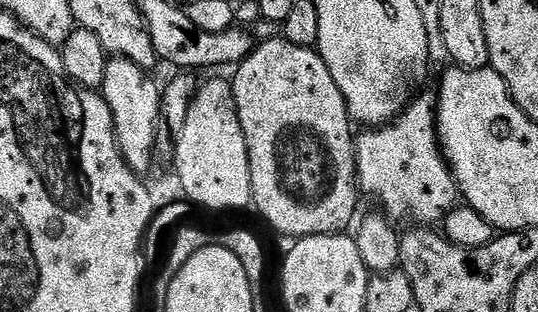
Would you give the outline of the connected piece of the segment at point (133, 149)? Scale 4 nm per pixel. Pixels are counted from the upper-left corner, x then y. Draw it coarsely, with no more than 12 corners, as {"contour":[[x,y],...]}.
{"contour":[[107,61],[101,94],[136,174],[157,159],[161,84]]}

